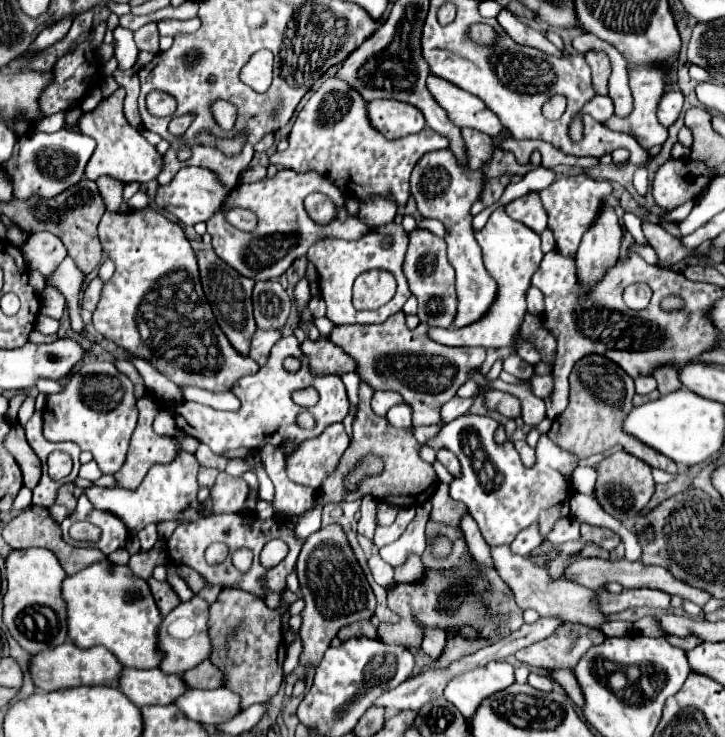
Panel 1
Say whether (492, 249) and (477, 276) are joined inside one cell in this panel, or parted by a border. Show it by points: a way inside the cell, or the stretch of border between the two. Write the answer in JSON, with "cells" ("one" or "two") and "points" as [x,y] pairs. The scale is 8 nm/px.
{"cells":"two","points":[[459,328],[465,328],[467,325],[480,321],[489,312],[491,305],[497,300],[498,285],[485,269],[482,249],[475,239],[474,230]]}

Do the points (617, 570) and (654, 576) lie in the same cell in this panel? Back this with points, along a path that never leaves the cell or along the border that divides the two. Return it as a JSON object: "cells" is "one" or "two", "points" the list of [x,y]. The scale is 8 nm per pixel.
{"cells":"one","points":[[635,577]]}

